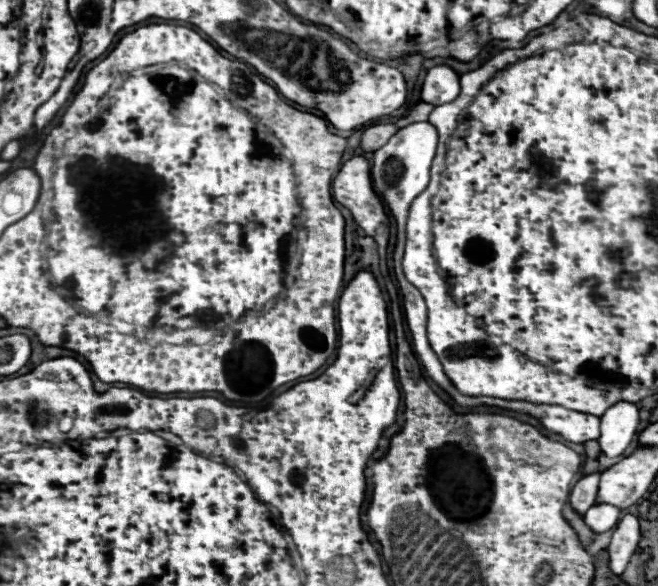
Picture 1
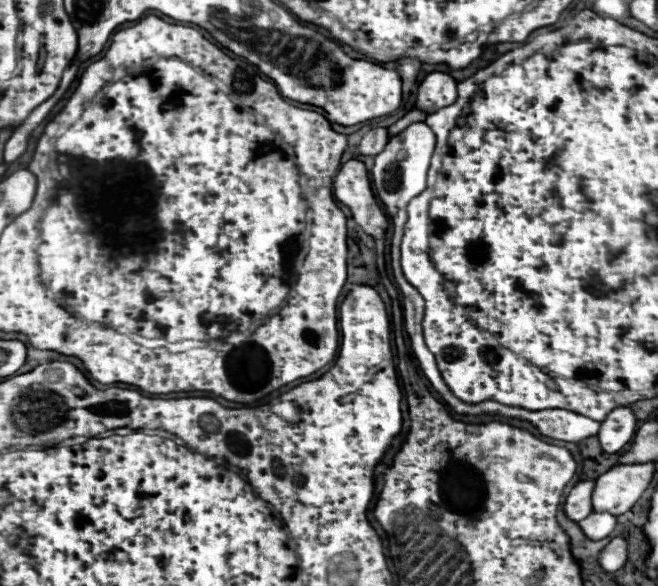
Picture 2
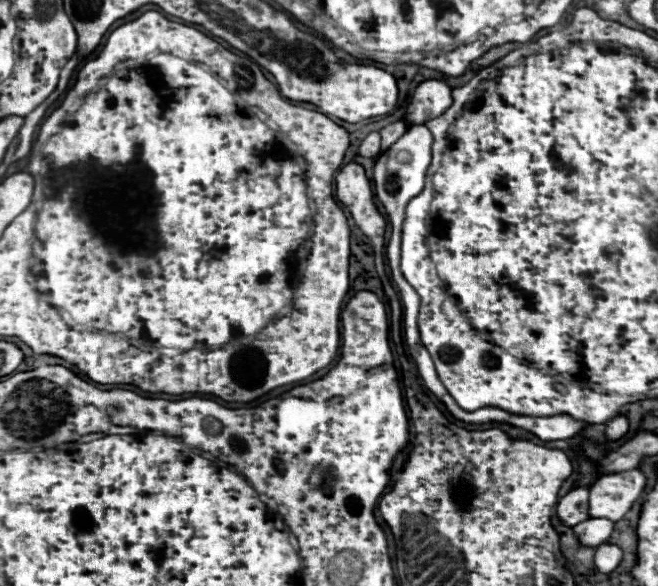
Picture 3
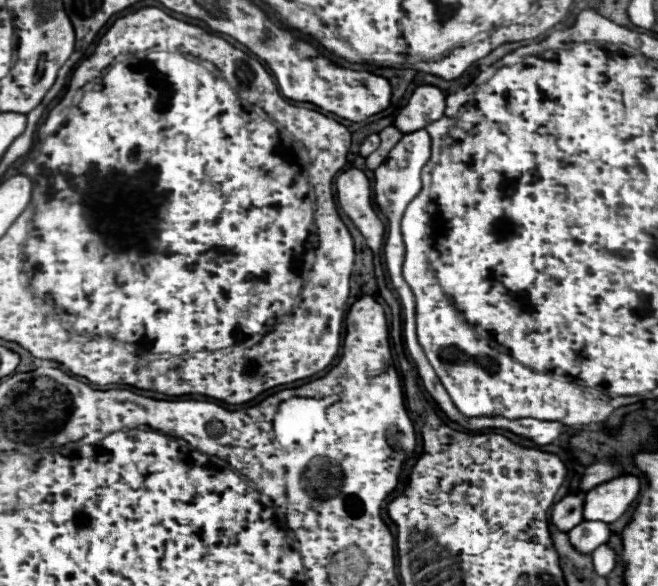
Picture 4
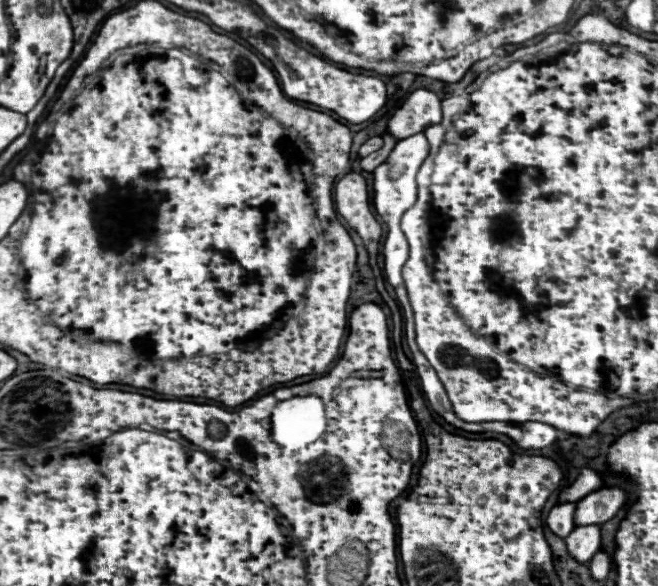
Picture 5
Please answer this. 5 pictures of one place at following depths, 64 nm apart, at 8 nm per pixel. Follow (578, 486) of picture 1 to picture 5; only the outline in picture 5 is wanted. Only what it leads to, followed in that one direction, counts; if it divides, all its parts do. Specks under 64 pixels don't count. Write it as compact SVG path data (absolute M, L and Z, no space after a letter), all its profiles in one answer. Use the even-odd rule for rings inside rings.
M556 504L546 518L546 524L550 530L554 530L554 534L566 538L572 530L574 530L574 512L576 512L576 504Z

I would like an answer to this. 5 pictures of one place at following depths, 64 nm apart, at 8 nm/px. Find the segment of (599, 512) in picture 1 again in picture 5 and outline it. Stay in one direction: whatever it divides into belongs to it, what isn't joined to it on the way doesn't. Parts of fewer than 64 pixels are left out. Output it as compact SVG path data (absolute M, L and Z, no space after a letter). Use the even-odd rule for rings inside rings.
M592 524L592 526L578 526L574 528L568 538L566 538L566 546L568 552L578 558L580 562L590 560L596 550L600 548L602 542L602 534L600 534L600 524Z

